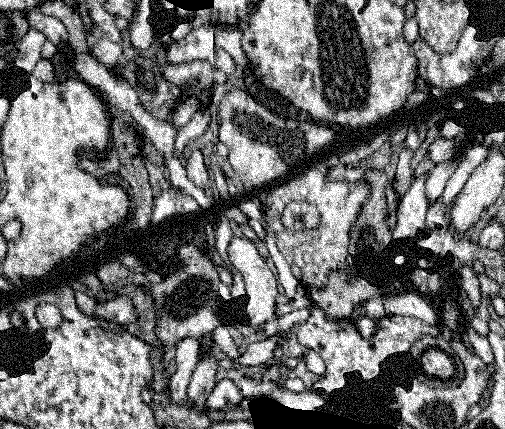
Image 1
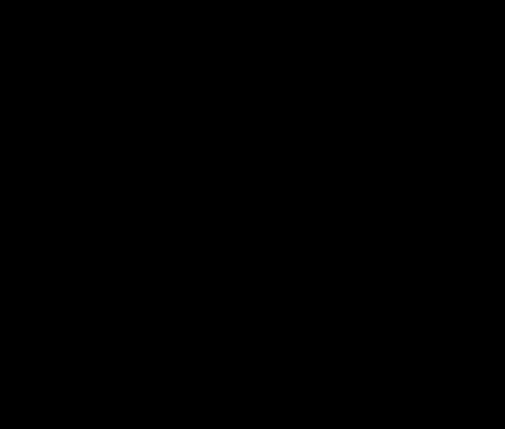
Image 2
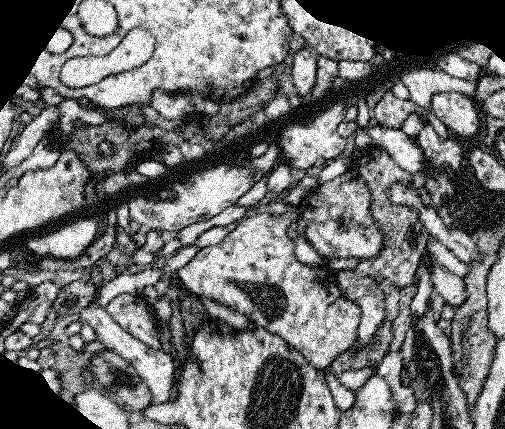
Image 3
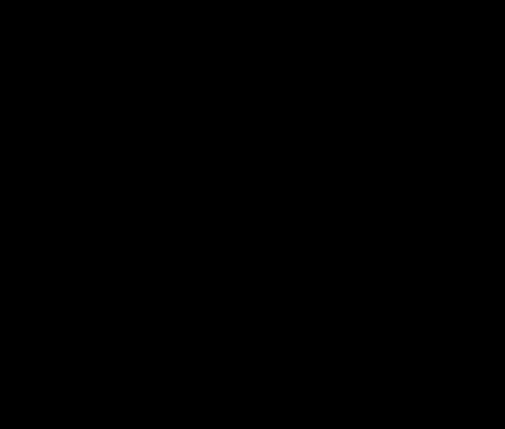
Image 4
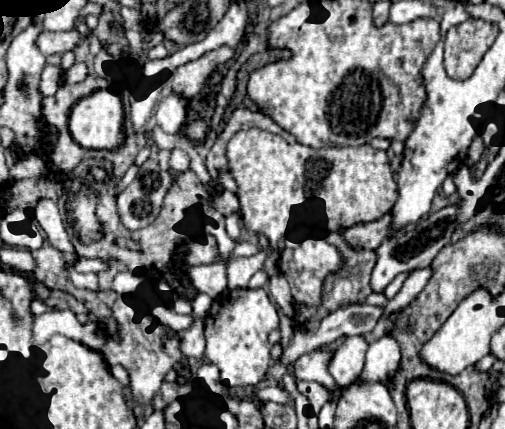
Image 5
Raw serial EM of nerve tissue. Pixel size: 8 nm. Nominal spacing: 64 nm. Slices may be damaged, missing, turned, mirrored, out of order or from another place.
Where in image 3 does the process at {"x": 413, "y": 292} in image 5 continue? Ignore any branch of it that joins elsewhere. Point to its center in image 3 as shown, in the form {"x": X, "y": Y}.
{"x": 448, "y": 283}

